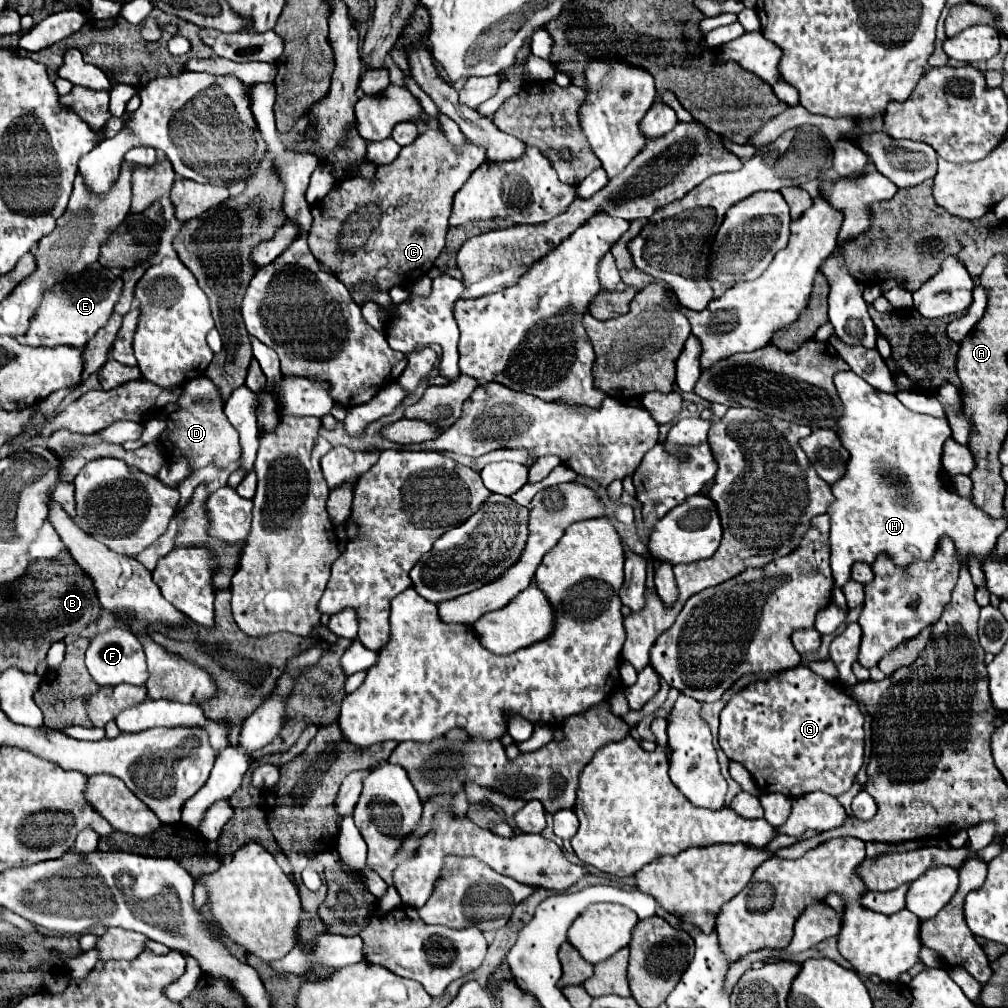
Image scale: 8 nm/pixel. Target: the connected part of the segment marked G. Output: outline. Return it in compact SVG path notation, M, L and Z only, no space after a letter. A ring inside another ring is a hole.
M795 667L779 677L747 685L721 711L719 747L731 761L741 763L753 775L761 793L783 793L793 799L805 793L825 791L839 797L851 787L863 765L863 745L863 715L857 701L845 693L843 685L825 681L809 667Z

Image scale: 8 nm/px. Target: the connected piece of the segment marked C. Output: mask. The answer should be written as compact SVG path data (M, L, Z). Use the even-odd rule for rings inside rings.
M429 129L415 143L403 147L393 163L379 167L377 179L383 179L383 189L377 185L373 187L361 177L353 177L337 183L323 201L313 205L313 227L309 231L311 253L321 265L333 271L351 293L355 291L355 285L361 283L369 283L379 291L389 291L395 285L411 287L417 277L431 271L435 259L443 251L453 195L481 163L485 163L485 149L479 149L471 143L465 143L461 149L453 149L441 131ZM397 203L403 203L403 207L395 209Z

